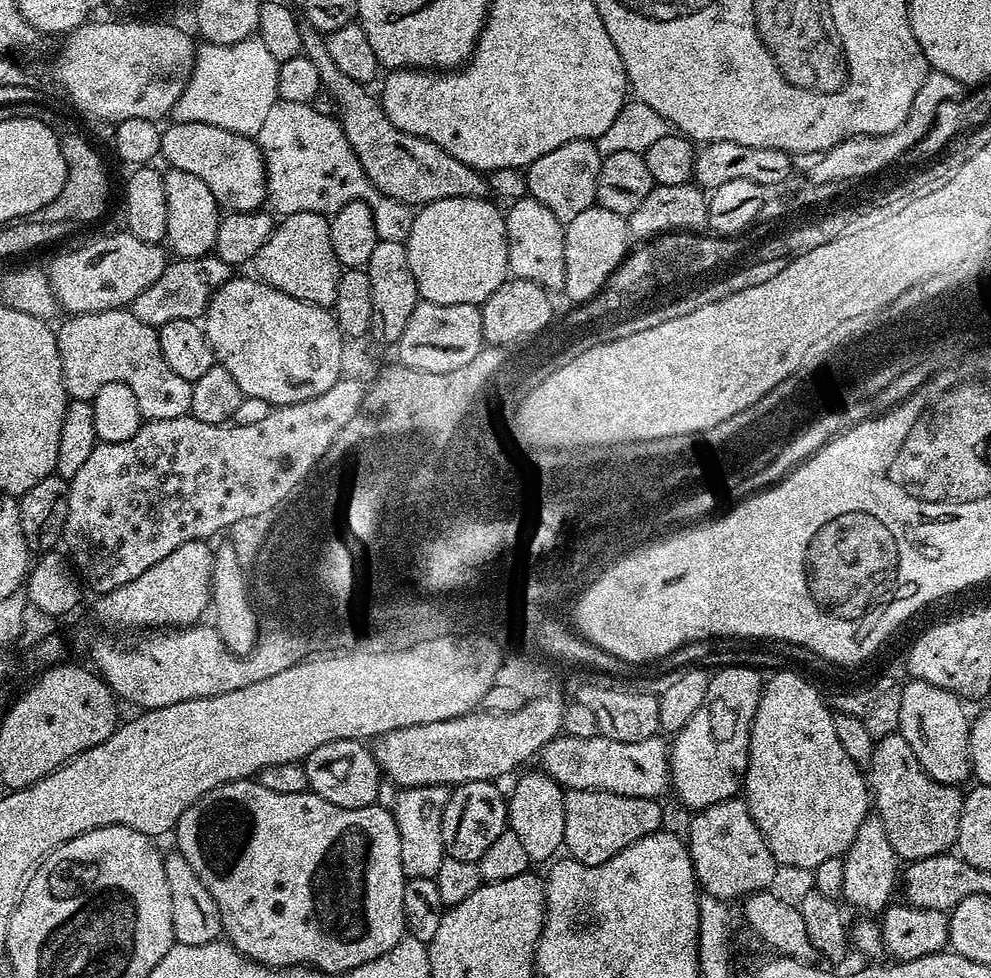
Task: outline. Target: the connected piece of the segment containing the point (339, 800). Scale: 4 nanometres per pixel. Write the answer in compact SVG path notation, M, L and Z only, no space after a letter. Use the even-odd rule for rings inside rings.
M359 740L326 742L326 746L318 746L302 763L310 791L326 798L326 802L343 808L365 808L376 803L382 773L367 743Z

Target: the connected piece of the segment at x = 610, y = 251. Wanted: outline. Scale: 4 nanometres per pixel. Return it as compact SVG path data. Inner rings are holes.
M593 206L582 210L564 230L564 249L566 250L566 278L562 289L572 299L573 305L584 304L591 296L597 296L600 288L614 274L616 267L624 261L630 251L628 221L610 210Z

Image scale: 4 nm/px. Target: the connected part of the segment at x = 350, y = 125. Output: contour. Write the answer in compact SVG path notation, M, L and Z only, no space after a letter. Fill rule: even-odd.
M301 23L301 53L317 67L323 91L333 100L343 133L350 142L355 156L362 164L371 184L386 197L394 198L409 206L423 206L430 201L454 197L485 199L490 192L487 177L475 168L460 163L453 155L446 154L440 146L417 135L398 130L381 107L379 99L365 85L347 77L330 57L321 32ZM340 109L340 112L339 112Z

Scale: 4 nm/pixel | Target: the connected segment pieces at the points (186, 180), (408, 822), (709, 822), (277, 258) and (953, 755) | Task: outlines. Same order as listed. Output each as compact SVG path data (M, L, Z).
M168 168L163 173L166 196L166 244L179 259L200 258L209 255L216 247L222 209L214 194L206 187L202 178L186 174L186 170Z
M427 784L421 788L400 788L396 804L390 809L398 826L398 842L402 842L402 870L407 879L435 878L444 861L442 814L446 810L449 789L442 784Z
M733 798L714 802L714 806L701 808L688 824L686 843L692 865L696 871L697 885L705 893L727 902L745 898L754 892L768 890L777 883L778 865L766 838L758 830L743 799Z
M299 212L283 217L250 264L256 267L254 272L259 279L302 302L331 309L334 294L338 294L342 269L330 242L330 220L323 212Z
M912 678L909 681L904 684L902 690L902 714L900 715L898 735L906 738L910 750L914 750L922 770L930 778L934 778L943 784L963 785L963 780L969 779L972 770L972 759L968 757L970 716L964 713L965 701L950 690L942 690L925 680Z

